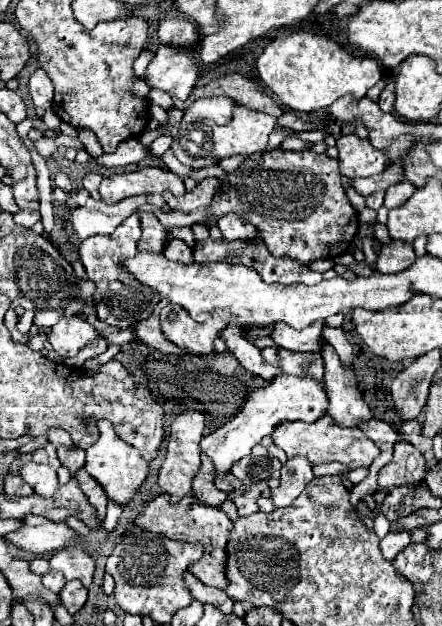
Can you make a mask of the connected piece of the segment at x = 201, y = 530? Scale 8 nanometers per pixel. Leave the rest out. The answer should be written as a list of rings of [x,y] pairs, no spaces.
[[[187,493],[179,503],[169,503],[167,495],[159,495],[157,499],[153,499],[151,503],[145,505],[145,509],[137,515],[135,523],[141,529],[165,535],[165,537],[175,539],[175,541],[201,543],[203,549],[205,549],[205,555],[201,557],[201,561],[191,565],[189,571],[211,587],[217,587],[217,589],[227,587],[229,581],[227,581],[227,575],[225,575],[225,561],[227,561],[225,547],[227,547],[227,535],[229,535],[233,523],[229,521],[229,517],[219,507],[209,507],[209,505],[199,503],[193,493]]]

